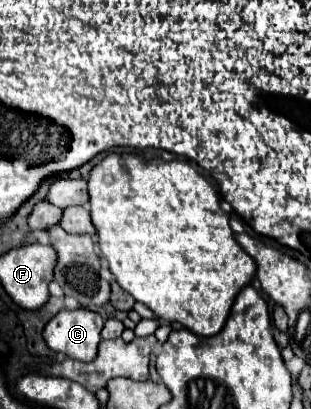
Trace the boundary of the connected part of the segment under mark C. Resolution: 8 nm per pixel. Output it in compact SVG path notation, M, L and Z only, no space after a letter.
M61 309L43 329L47 345L69 359L89 363L97 357L103 319L89 309Z

